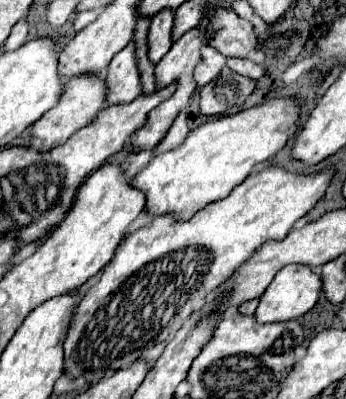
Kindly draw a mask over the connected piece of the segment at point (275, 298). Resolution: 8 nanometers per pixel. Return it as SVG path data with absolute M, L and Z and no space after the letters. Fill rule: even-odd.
M297 264L285 266L277 272L277 276L273 278L273 282L265 290L265 294L259 298L259 306L255 310L255 320L259 324L295 320L315 306L315 302L319 300L319 294L321 294L321 282L319 282L319 274L313 268L297 266Z

